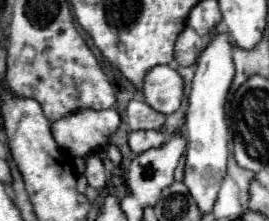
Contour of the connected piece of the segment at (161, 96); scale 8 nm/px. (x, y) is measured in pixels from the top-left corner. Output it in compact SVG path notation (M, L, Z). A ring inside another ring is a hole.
M154 66L146 72L142 88L138 88L144 102L162 114L172 114L180 108L184 80L170 66Z

